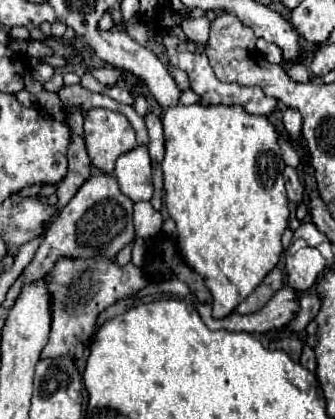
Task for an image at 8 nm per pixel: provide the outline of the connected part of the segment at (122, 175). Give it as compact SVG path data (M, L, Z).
M138 146L128 154L122 154L116 160L114 174L122 194L126 194L132 202L152 200L154 188L152 188L152 174L150 174L150 156L146 146Z

